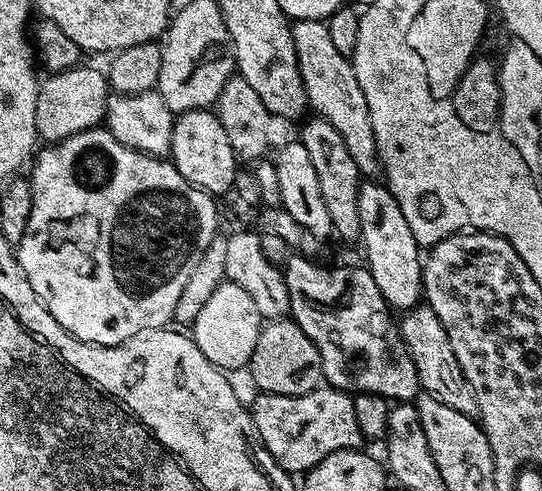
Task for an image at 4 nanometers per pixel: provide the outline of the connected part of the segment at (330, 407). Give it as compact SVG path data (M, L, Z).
M320 385L315 391L310 391L304 395L265 395L262 393L256 394L256 399L249 403L249 410L251 413L251 420L255 426L255 435L257 436L258 442L263 446L264 449L268 451L270 455L275 458L277 465L281 469L285 469L288 473L306 473L311 470L311 468L316 467L321 460L325 457L329 457L329 453L334 451L349 451L352 449L359 449L364 446L365 440L361 429L357 425L357 413L355 412L355 401L354 398L348 392L337 391L334 387L330 385Z

